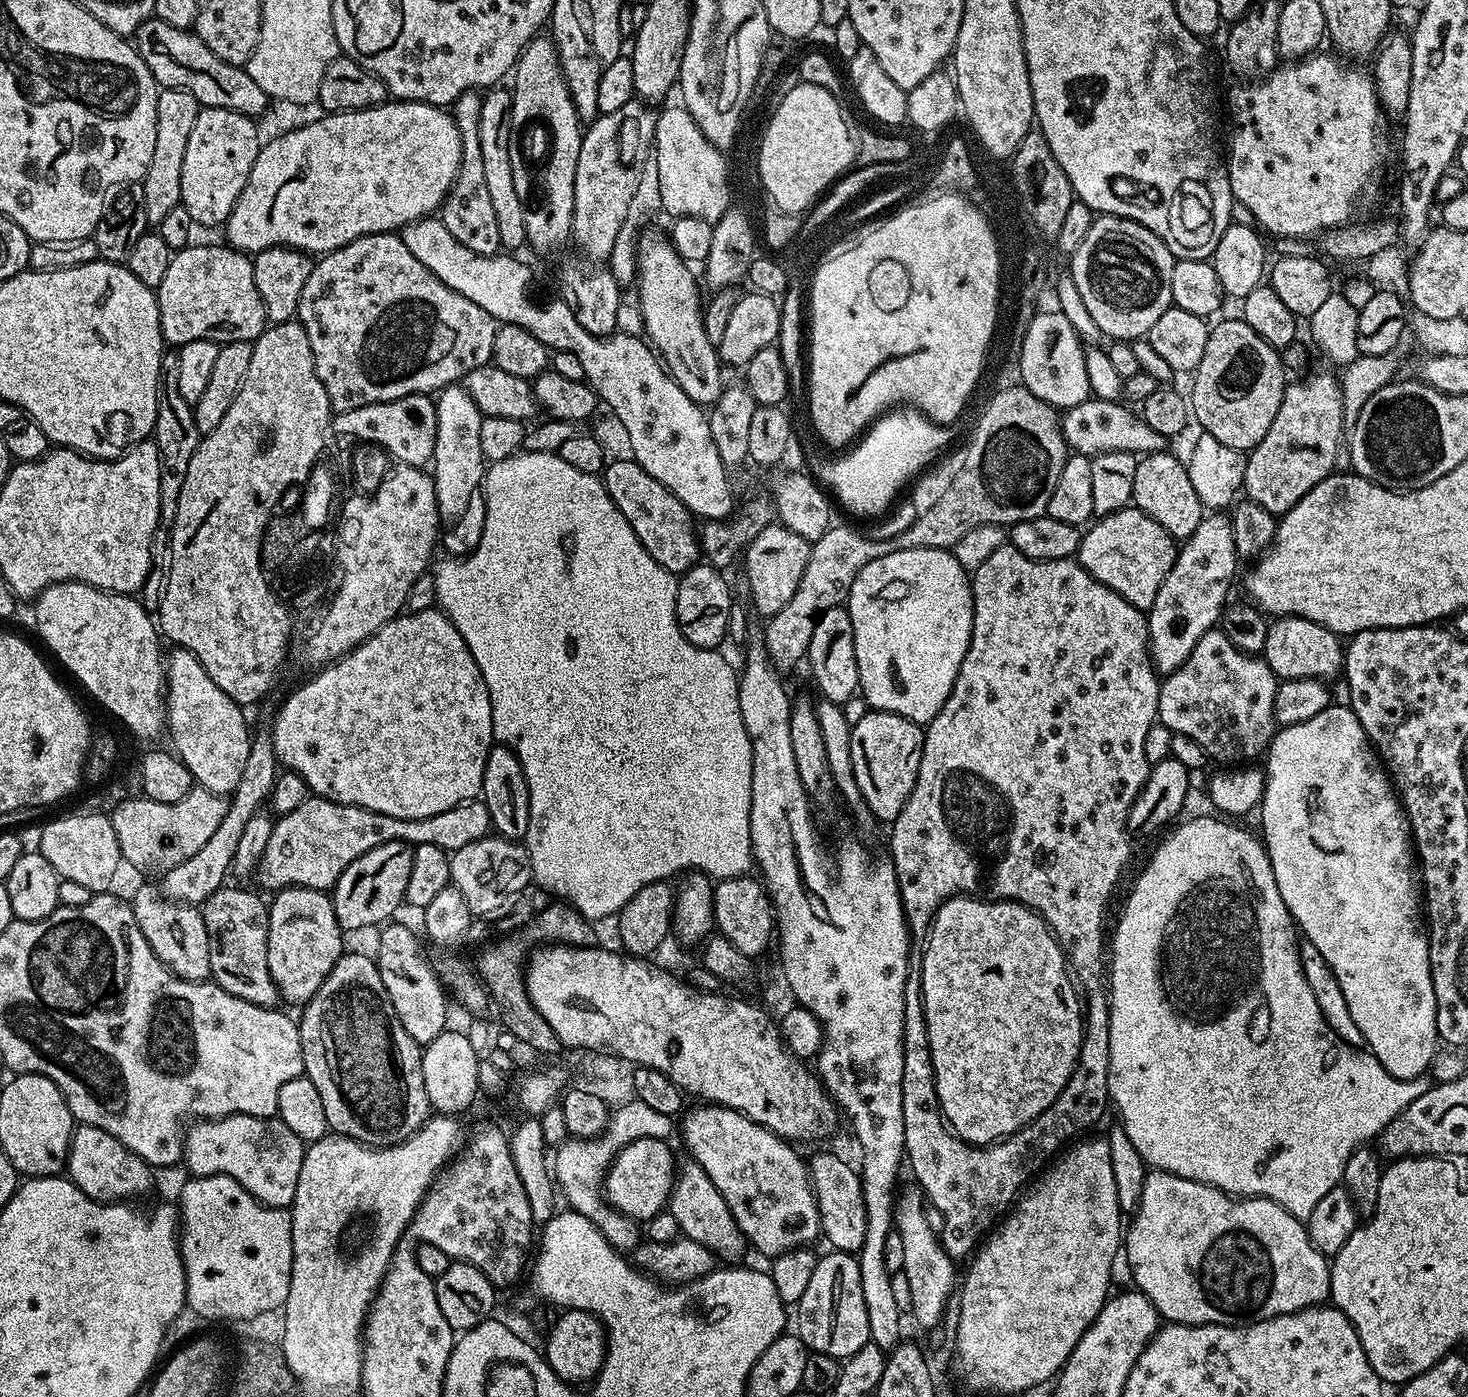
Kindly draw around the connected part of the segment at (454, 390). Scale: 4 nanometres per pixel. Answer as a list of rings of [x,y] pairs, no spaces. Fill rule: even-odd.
[[[459,383],[450,384],[440,389],[434,400],[436,406],[436,441],[434,454],[430,461],[430,475],[436,481],[436,505],[438,510],[444,508],[444,519],[440,521],[440,536],[448,532],[448,524],[456,520],[456,516],[464,516],[464,508],[468,508],[468,496],[472,496],[472,488],[476,488],[476,480],[484,482],[486,461],[482,454],[482,422],[484,416],[474,406],[474,398],[470,398],[467,388]]]

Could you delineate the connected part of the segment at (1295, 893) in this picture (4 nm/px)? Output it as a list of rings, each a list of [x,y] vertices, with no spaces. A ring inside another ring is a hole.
[[[1329,706],[1322,710],[1322,714],[1314,714],[1314,718],[1309,718],[1307,722],[1280,728],[1272,737],[1272,743],[1268,745],[1266,753],[1268,764],[1266,763],[1264,778],[1264,798],[1258,805],[1260,828],[1264,831],[1262,843],[1268,849],[1270,866],[1274,870],[1274,882],[1278,882],[1278,894],[1282,894],[1282,902],[1286,902],[1288,912],[1298,925],[1303,939],[1318,949],[1318,954],[1322,954],[1334,978],[1338,978],[1342,998],[1346,998],[1346,1010],[1350,1010],[1350,1018],[1354,1018],[1354,1026],[1358,1026],[1361,1041],[1366,1045],[1367,1051],[1375,1054],[1378,1062],[1382,1062],[1382,1066],[1387,1072],[1394,1074],[1394,1078],[1412,1080],[1415,1076],[1425,1075],[1431,1069],[1432,1059],[1438,1049],[1436,999],[1430,974],[1426,920],[1422,915],[1422,884],[1418,879],[1417,865],[1414,863],[1412,826],[1408,822],[1408,814],[1404,811],[1397,789],[1372,741],[1369,740],[1362,722],[1358,722],[1351,707],[1343,707]]]

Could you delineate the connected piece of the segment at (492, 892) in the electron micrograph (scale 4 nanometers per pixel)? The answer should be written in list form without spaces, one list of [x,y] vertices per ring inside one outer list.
[[[489,834],[478,842],[470,842],[462,846],[450,856],[450,884],[466,898],[466,906],[470,906],[473,917],[488,916],[491,912],[499,913],[507,909],[512,901],[525,887],[533,883],[532,867],[528,857],[527,847],[515,840],[507,840],[504,836]]]

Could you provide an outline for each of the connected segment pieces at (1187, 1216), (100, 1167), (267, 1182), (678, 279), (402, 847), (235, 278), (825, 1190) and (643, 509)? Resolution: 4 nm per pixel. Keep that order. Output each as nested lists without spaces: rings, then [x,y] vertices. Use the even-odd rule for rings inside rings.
[[[1152,1170],[1144,1177],[1142,1196],[1138,1202],[1132,1225],[1127,1225],[1126,1235],[1122,1240],[1122,1256],[1128,1259],[1128,1268],[1132,1271],[1132,1280],[1135,1287],[1150,1302],[1165,1321],[1173,1324],[1253,1324],[1269,1320],[1282,1314],[1297,1312],[1303,1308],[1314,1308],[1323,1305],[1329,1299],[1332,1290],[1332,1270],[1329,1257],[1324,1256],[1310,1242],[1305,1221],[1290,1214],[1281,1204],[1268,1200],[1265,1196],[1250,1196],[1237,1198],[1230,1196],[1219,1188],[1212,1188],[1208,1184],[1200,1184],[1197,1180],[1184,1180],[1173,1172]]]
[[[80,1124],[73,1131],[68,1147],[67,1179],[78,1186],[90,1198],[101,1202],[120,1202],[124,1196],[140,1196],[152,1184],[153,1169],[134,1150],[122,1146],[114,1134],[98,1130],[98,1126]]]
[[[220,1116],[216,1120],[201,1120],[193,1123],[193,1125],[193,1128],[189,1132],[187,1129],[182,1136],[182,1164],[183,1167],[189,1168],[189,1173],[192,1176],[229,1176],[234,1178],[234,1182],[241,1184],[258,1203],[271,1208],[291,1209],[294,1202],[294,1190],[298,1190],[298,1174],[302,1174],[302,1158],[304,1157],[306,1142],[302,1138],[298,1138],[298,1134],[294,1134],[294,1130],[290,1130],[290,1126],[283,1124],[279,1118],[265,1118],[262,1116]]]
[[[653,230],[645,231],[643,233],[643,235],[641,235],[640,243],[638,245],[638,251],[637,251],[637,254],[636,254],[636,267],[638,269],[638,275],[636,277],[636,283],[634,285],[634,292],[637,294],[637,296],[640,299],[641,318],[644,320],[643,335],[645,337],[647,337],[647,339],[650,341],[651,347],[653,349],[655,349],[655,351],[658,353],[658,355],[659,355],[659,357],[660,357],[664,367],[667,368],[667,370],[668,370],[668,375],[671,376],[672,377],[672,381],[674,383],[676,383],[676,385],[678,387],[680,387],[680,389],[682,390],[682,394],[686,394],[686,398],[690,398],[691,400],[693,400],[698,405],[701,405],[701,406],[711,406],[711,405],[715,404],[717,398],[720,395],[722,395],[722,393],[724,392],[725,386],[724,386],[724,384],[722,383],[722,381],[721,381],[721,379],[719,377],[719,368],[720,368],[720,365],[722,363],[722,361],[720,359],[720,353],[718,351],[717,345],[712,344],[710,342],[710,338],[708,337],[708,335],[706,334],[706,330],[704,329],[704,308],[702,307],[702,300],[701,300],[701,304],[700,304],[700,290],[702,291],[701,285],[698,283],[698,280],[697,280],[697,284],[698,285],[696,285],[696,280],[695,280],[694,277],[692,277],[693,269],[691,267],[689,267],[689,265],[684,261],[684,259],[679,254],[676,253],[676,251],[674,250],[674,246],[672,245],[671,239],[666,238],[665,233],[664,233],[664,236],[663,236],[663,234],[660,233],[660,232],[652,232],[652,231]]]
[[[403,840],[383,843],[356,858],[339,876],[332,889],[335,916],[343,931],[360,930],[385,923],[405,901],[406,885],[410,880],[414,846]]]
[[[196,242],[189,247],[179,249],[173,255],[159,288],[155,289],[162,334],[169,345],[179,346],[195,340],[214,340],[223,346],[239,340],[254,341],[264,333],[266,317],[262,298],[258,298],[258,286],[254,286],[252,256],[221,244]]]
[[[832,1152],[818,1153],[813,1160],[807,1161],[807,1165],[812,1190],[816,1194],[816,1205],[820,1211],[823,1239],[828,1239],[835,1251],[859,1253],[862,1242],[866,1242],[866,1206],[862,1198],[859,1171]]]
[[[635,460],[609,463],[602,473],[604,488],[610,494],[614,506],[622,510],[622,518],[630,522],[634,534],[638,534],[638,542],[667,572],[683,574],[701,559],[698,524],[688,508],[662,486]]]

